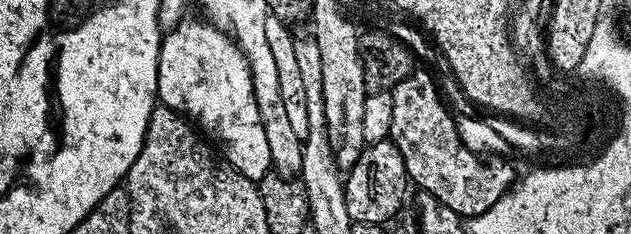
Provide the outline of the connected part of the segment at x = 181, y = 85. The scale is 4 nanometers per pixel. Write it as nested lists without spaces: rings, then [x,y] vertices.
[[[185,19],[162,34],[157,71],[158,100],[194,122],[208,138],[224,141],[231,148],[225,153],[225,160],[241,171],[241,175],[258,183],[266,173],[272,172],[273,166],[269,139],[265,139],[265,127],[259,121],[259,104],[253,91],[249,63],[220,26],[207,19],[191,20]]]

